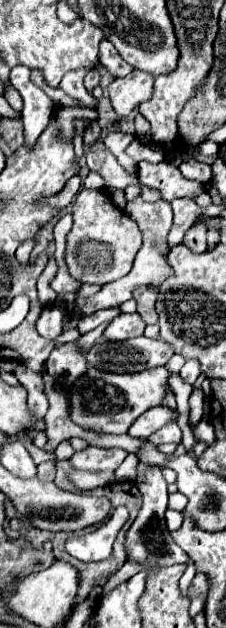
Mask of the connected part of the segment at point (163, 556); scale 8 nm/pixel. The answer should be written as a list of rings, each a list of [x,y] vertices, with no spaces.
[[[149,467],[143,473],[143,477],[139,479],[137,489],[143,495],[143,507],[141,507],[137,519],[133,521],[131,529],[127,531],[125,547],[127,547],[129,559],[135,559],[145,569],[149,569],[149,567],[169,567],[169,565],[175,565],[175,563],[187,563],[189,557],[185,555],[185,551],[179,545],[175,545],[175,541],[171,539],[171,533],[165,525],[163,515],[165,515],[165,509],[167,509],[167,483],[161,475],[161,469],[159,467]]]

